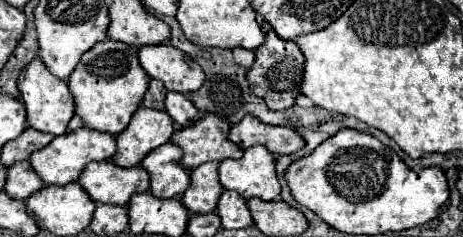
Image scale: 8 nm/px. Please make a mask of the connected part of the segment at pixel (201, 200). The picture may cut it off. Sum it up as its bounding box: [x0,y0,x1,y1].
[181,163,223,213]

